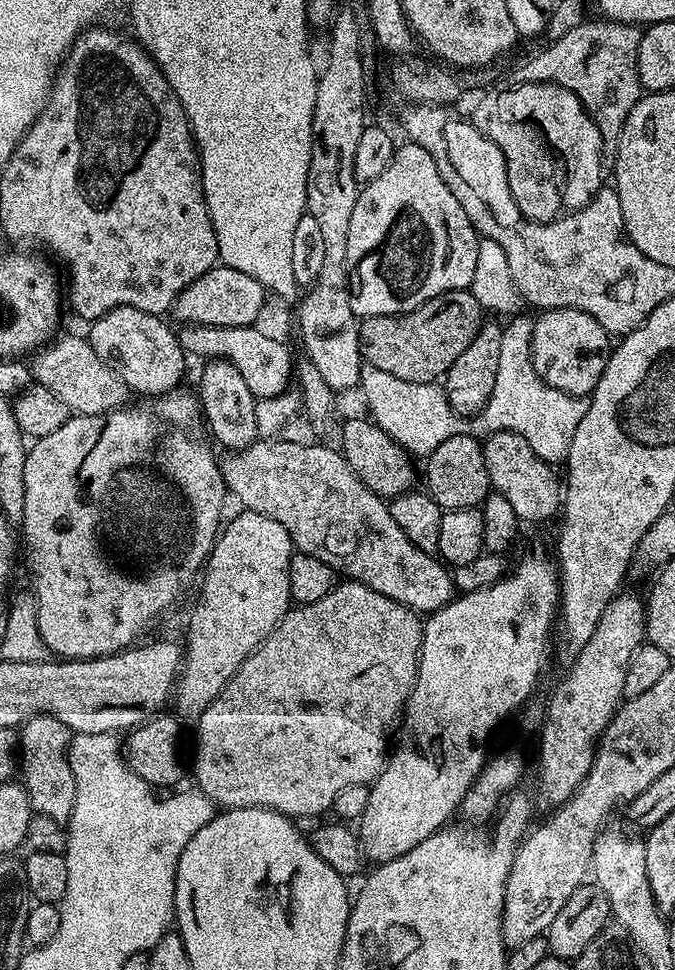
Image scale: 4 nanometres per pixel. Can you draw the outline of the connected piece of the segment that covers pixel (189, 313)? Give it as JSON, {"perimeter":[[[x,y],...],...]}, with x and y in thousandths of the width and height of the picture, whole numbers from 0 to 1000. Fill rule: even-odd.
{"perimeter":[[[321,274],[313,276],[305,282],[299,282],[299,287],[281,291],[281,295],[276,295],[261,304],[258,323],[261,322],[264,329],[273,330],[267,332],[274,335],[299,334],[302,336],[359,336],[366,338],[376,334],[393,310],[394,299],[381,289],[370,287],[370,282],[359,282],[359,278]]]}

